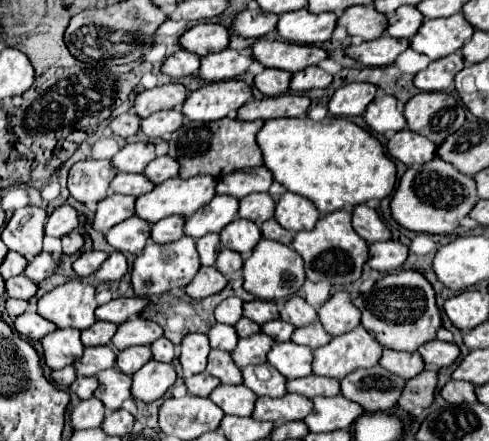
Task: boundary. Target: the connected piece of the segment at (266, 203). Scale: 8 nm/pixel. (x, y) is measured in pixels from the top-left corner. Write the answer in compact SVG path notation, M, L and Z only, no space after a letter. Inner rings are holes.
M249 194L247 198L239 200L239 218L251 220L257 226L261 226L265 220L269 220L275 212L275 202L269 194Z

